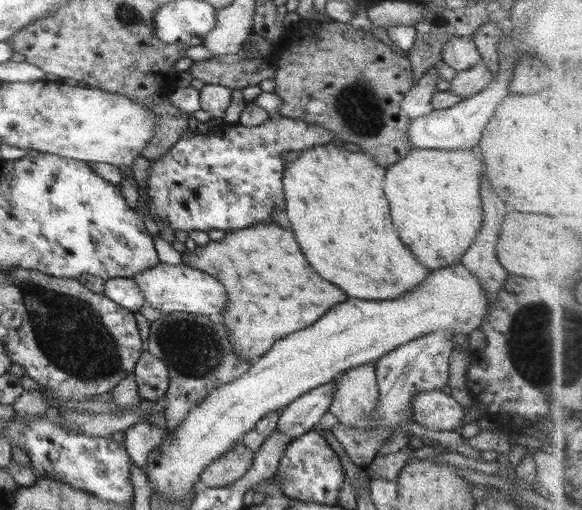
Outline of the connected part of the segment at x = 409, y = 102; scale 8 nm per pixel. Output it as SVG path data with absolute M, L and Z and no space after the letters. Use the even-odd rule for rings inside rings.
M435 67L426 71L426 75L410 88L405 98L400 102L402 111L408 114L413 120L417 117L428 115L434 107L432 107L432 94L436 92L434 89L434 80L440 76Z

